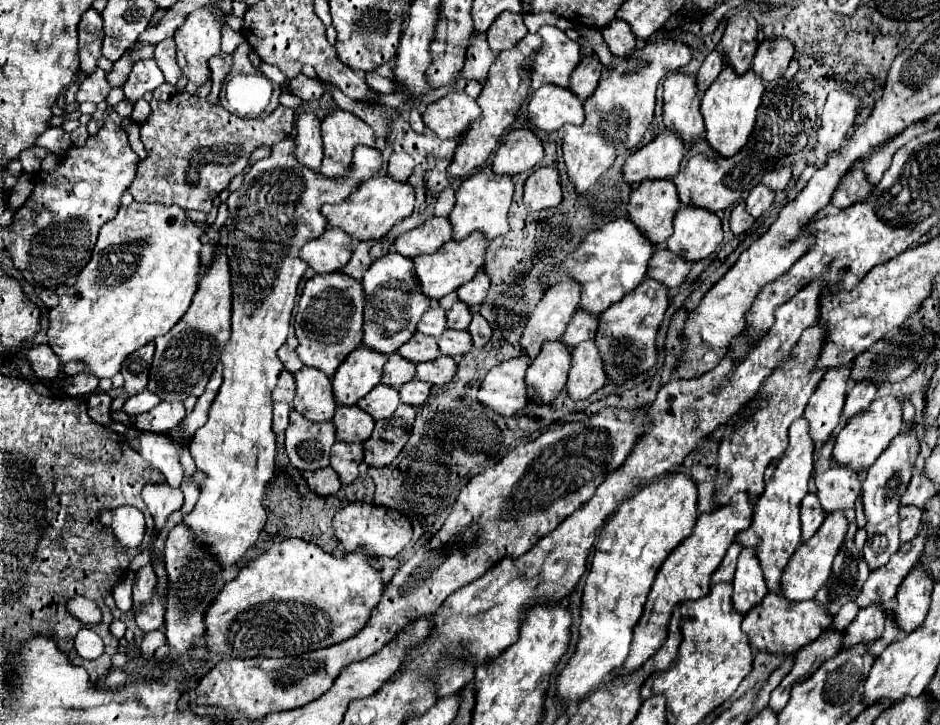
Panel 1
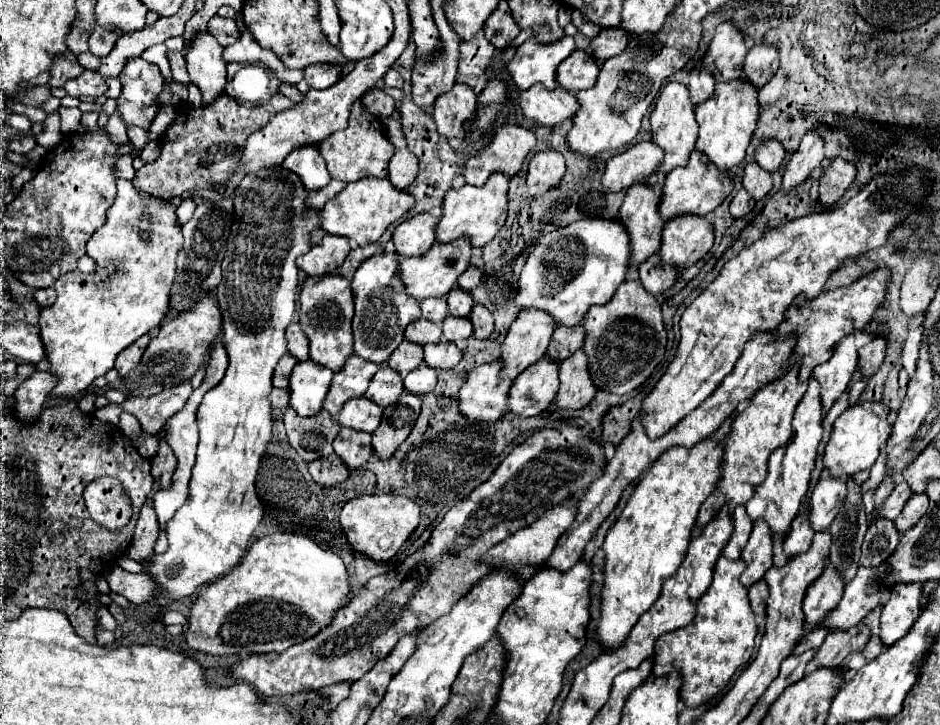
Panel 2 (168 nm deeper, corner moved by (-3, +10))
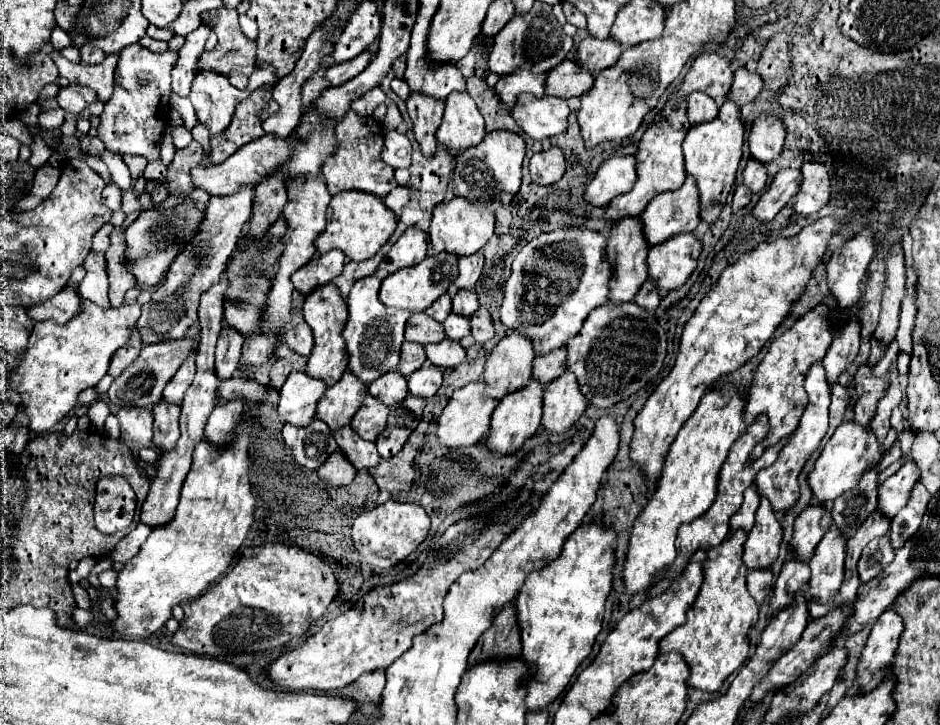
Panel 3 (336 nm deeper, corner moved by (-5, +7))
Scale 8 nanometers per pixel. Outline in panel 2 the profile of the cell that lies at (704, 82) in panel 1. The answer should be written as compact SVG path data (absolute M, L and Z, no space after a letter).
M695 68L689 74L689 92L691 92L691 102L703 102L709 94L713 94L715 86L715 76L707 68Z

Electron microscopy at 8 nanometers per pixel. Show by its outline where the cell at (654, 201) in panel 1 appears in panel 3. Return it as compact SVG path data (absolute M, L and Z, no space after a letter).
M625 217L619 225L611 227L607 239L607 261L613 265L613 277L609 281L609 301L615 305L633 301L639 287L647 281L647 241L643 241L641 221L637 217Z

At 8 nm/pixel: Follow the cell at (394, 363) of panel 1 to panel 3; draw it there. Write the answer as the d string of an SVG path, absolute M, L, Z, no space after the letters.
M403 343L401 345L401 361L399 361L399 371L407 377L411 375L415 369L421 369L427 363L425 357L425 349L419 343Z

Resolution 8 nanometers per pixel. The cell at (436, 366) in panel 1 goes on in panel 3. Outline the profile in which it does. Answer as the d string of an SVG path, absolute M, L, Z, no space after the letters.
M443 339L441 343L435 345L425 345L425 351L427 351L427 359L441 369L455 367L465 359L465 349L459 345L459 341L451 341L451 339Z

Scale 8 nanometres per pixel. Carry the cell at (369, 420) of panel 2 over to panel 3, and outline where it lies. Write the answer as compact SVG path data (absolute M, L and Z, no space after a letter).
M367 395L365 403L357 411L357 415L353 417L351 427L365 441L375 441L381 435L381 431L387 427L387 417L389 417L389 407L385 407L375 397Z

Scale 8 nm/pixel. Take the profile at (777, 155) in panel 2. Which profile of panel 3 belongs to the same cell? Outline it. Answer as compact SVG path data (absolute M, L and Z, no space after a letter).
M761 113L749 131L749 149L751 155L761 161L767 163L775 157L779 157L781 149L783 149L783 141L785 141L785 123L781 121L779 115L771 115L771 113Z

